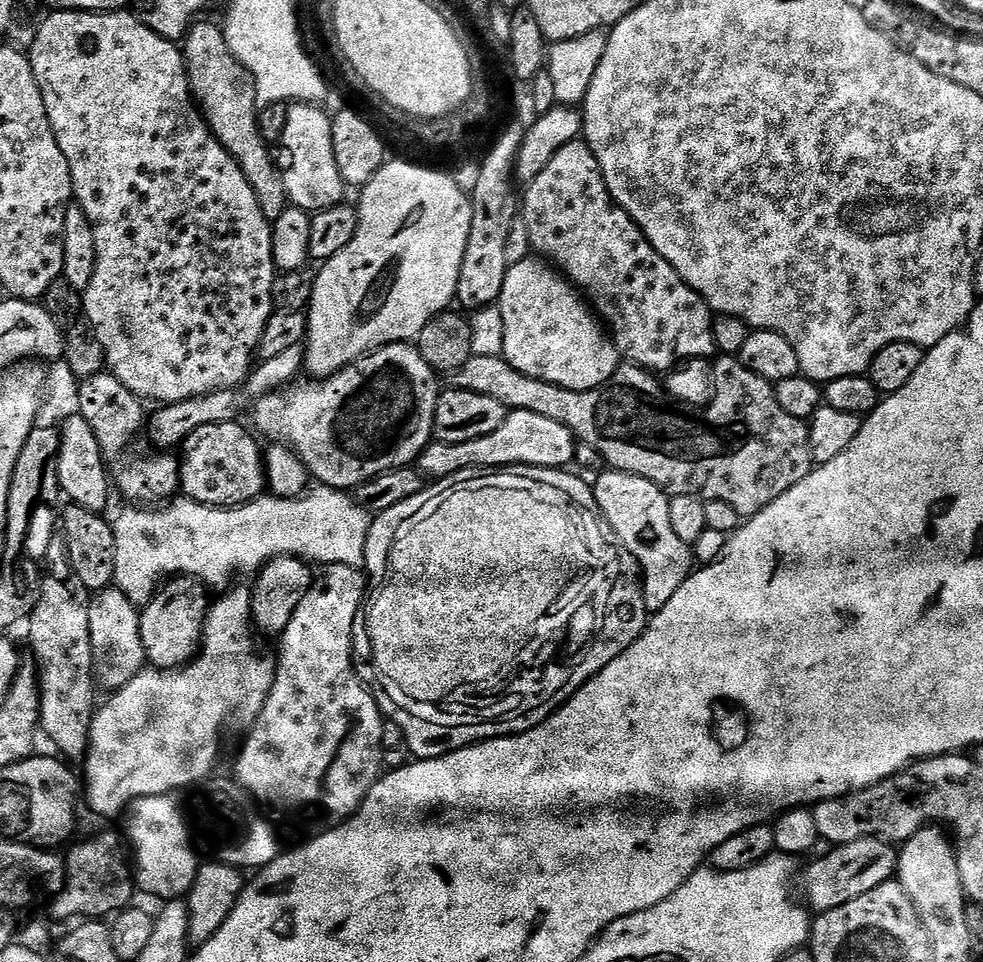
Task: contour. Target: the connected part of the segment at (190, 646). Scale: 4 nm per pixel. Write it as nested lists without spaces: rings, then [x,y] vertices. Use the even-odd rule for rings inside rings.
[[[172,578],[152,597],[151,602],[143,605],[140,612],[140,633],[147,663],[156,670],[175,670],[185,667],[196,659],[202,648],[204,622],[210,607],[209,593],[203,584],[191,578]]]

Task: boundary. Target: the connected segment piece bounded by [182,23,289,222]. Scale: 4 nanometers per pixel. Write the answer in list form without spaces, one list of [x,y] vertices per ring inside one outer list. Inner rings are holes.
[[[212,24],[191,25],[183,41],[184,63],[188,65],[188,82],[192,86],[193,97],[202,109],[202,115],[216,141],[238,161],[240,169],[246,174],[254,194],[269,222],[275,222],[289,207],[288,195],[280,177],[277,161],[268,153],[260,124],[256,121],[256,83],[252,75],[236,60],[236,55],[224,37],[223,27]]]

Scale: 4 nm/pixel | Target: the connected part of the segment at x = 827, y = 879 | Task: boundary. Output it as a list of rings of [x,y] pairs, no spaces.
[[[865,838],[831,849],[829,856],[816,860],[808,868],[804,880],[808,883],[808,900],[817,913],[830,912],[877,888],[896,876],[898,852],[886,840]]]

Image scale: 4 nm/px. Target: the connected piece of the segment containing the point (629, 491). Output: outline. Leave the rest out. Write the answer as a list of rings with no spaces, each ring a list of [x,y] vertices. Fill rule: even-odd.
[[[604,471],[596,484],[594,480],[600,515],[612,536],[626,549],[627,555],[633,556],[640,565],[646,606],[649,613],[655,614],[666,606],[666,602],[670,602],[670,598],[674,598],[678,586],[682,586],[682,582],[692,575],[693,549],[675,533],[674,522],[670,518],[671,499],[668,493],[638,474]]]

